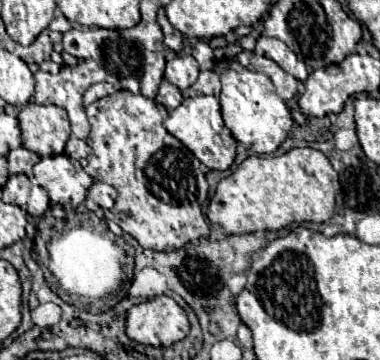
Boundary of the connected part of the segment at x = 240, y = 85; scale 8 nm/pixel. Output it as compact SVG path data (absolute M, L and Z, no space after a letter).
M238 60L218 62L216 72L222 82L222 94L220 94L222 118L232 136L252 152L258 154L274 152L286 140L294 120L284 100L276 94L272 80L266 74L246 70Z

